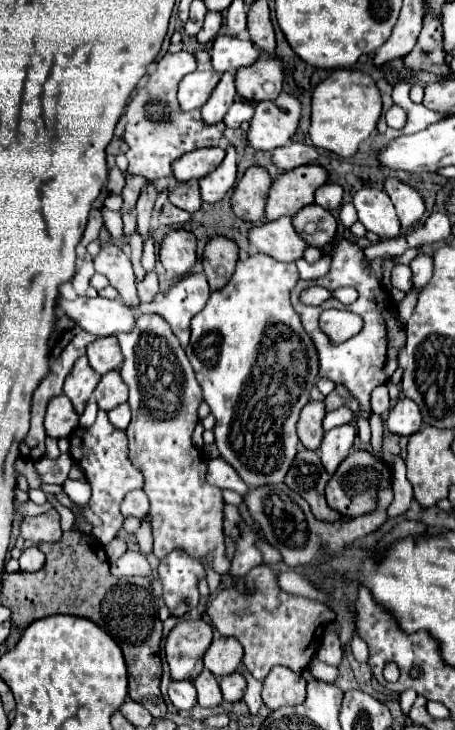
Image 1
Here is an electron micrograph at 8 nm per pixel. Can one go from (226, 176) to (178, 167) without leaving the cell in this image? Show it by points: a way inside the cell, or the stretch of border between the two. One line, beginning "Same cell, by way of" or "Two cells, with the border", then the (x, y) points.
Two cells, with the border (199, 180), (220, 166), (220, 163), (222, 163), (223, 158), (226, 156), (222, 146)

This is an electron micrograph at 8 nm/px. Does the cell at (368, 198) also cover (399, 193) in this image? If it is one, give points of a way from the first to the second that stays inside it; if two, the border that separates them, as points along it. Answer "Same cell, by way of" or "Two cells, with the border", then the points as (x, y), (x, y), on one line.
Two cells, with the border (384, 189), (385, 192), (390, 196), (390, 199), (394, 204), (395, 210), (397, 211), (399, 222), (401, 223), (401, 230), (403, 232)

